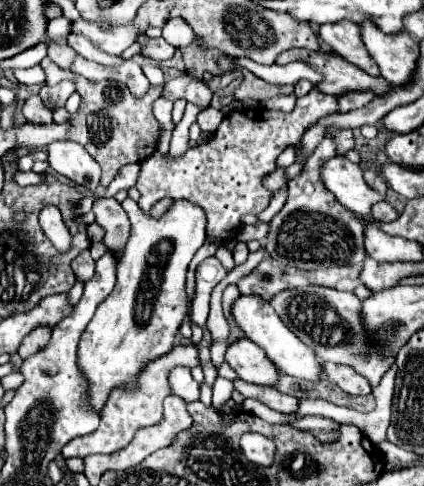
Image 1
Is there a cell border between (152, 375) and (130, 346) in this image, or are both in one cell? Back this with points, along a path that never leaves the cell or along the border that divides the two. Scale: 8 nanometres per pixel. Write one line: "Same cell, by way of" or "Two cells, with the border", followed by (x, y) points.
Two cells, with the border (100, 416), (110, 395), (116, 389), (133, 388), (142, 369), (145, 369), (146, 365), (150, 364), (150, 361), (166, 356), (175, 347), (177, 342)

